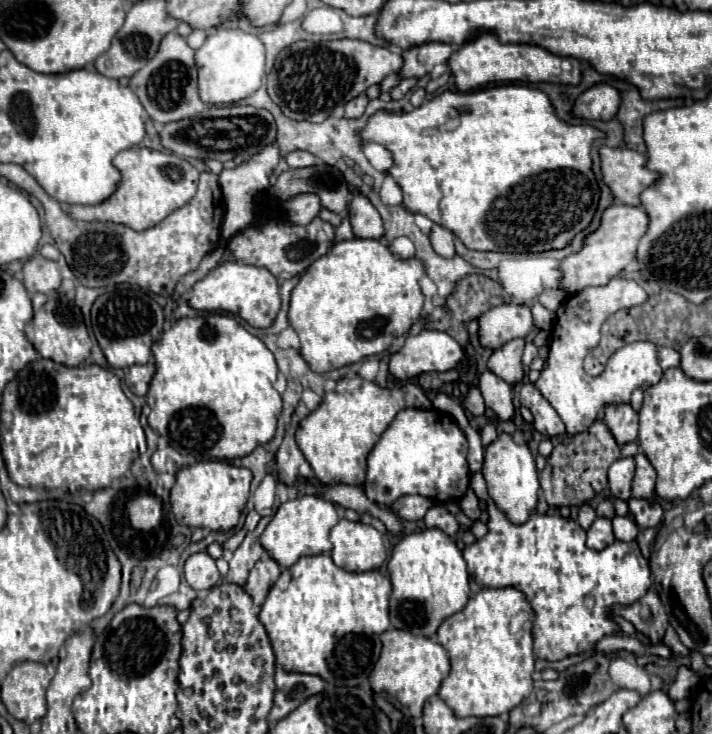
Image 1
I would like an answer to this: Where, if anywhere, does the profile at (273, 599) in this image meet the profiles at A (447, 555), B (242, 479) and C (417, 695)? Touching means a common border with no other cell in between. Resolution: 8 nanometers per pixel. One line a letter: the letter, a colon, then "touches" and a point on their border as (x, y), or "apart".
A: touches (389, 597)
B: apart
C: touches (379, 655)

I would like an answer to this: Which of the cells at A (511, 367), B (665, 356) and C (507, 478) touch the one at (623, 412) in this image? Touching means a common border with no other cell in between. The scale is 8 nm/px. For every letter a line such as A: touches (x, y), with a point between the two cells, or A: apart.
A: apart
B: apart
C: apart

